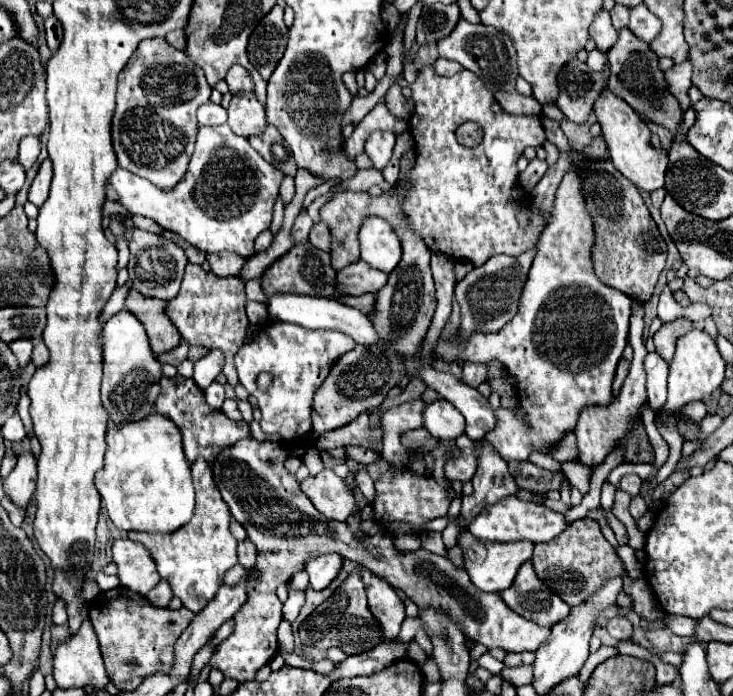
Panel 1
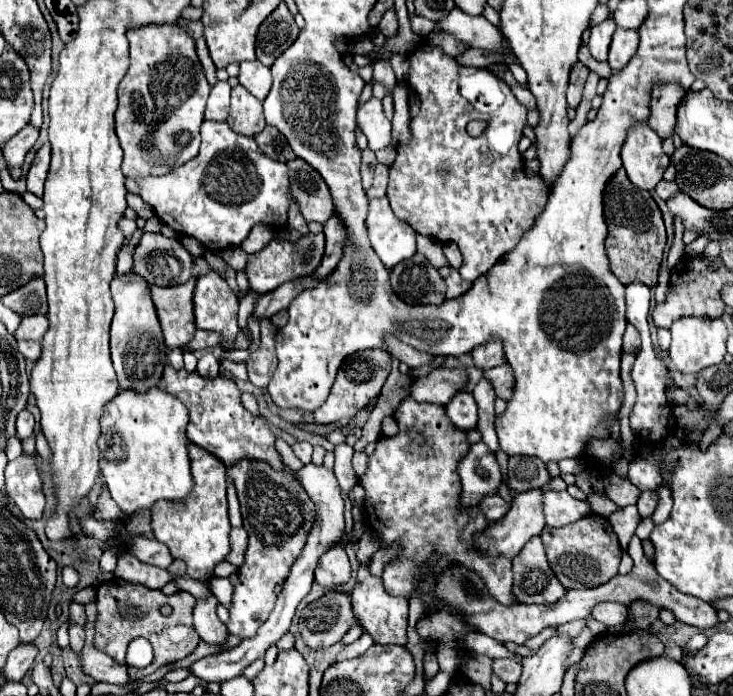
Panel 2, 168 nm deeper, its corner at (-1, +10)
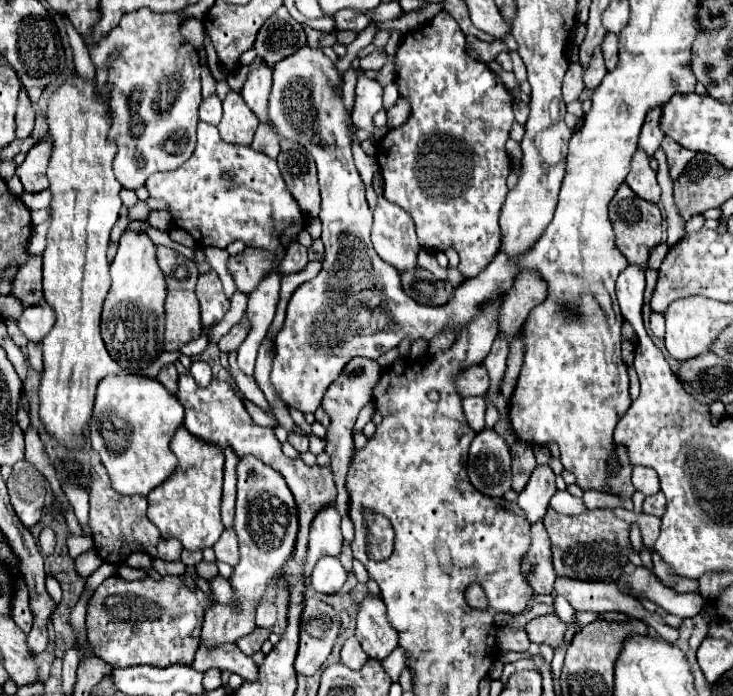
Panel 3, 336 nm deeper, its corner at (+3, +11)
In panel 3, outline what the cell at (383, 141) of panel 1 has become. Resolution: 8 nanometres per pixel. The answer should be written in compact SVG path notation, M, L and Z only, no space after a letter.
M356 68L356 102L354 102L354 112L352 112L352 122L358 128L366 128L372 136L378 132L372 124L372 116L382 110L382 86L372 80L366 78L362 68Z

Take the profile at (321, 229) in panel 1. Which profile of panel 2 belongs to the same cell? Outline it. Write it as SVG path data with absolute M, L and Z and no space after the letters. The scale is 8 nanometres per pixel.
M302 159L288 161L290 187L300 205L300 211L308 223L326 223L334 211L334 201L326 181L316 173L314 167Z

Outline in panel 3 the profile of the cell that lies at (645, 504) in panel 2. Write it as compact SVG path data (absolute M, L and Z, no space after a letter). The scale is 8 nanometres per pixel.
M658 492L658 494L650 496L650 498L646 498L646 500L644 500L644 512L662 518L664 512L666 512L666 498L664 498L664 494Z

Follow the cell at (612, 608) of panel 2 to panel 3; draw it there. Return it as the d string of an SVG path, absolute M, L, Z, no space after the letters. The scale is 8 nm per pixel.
M558 576L556 578L556 584L554 584L554 590L556 590L556 594L564 596L572 604L572 608L578 610L578 612L584 612L584 610L594 610L598 614L604 614L604 612L624 612L624 614L628 614L632 618L638 618L638 620L644 620L646 624L652 624L652 628L664 640L668 640L672 644L678 640L678 628L668 626L658 614L650 614L648 610L644 610L638 604L638 600L622 594L614 584L608 584L608 582L584 582L584 580L574 580L574 578L568 578L568 576Z

